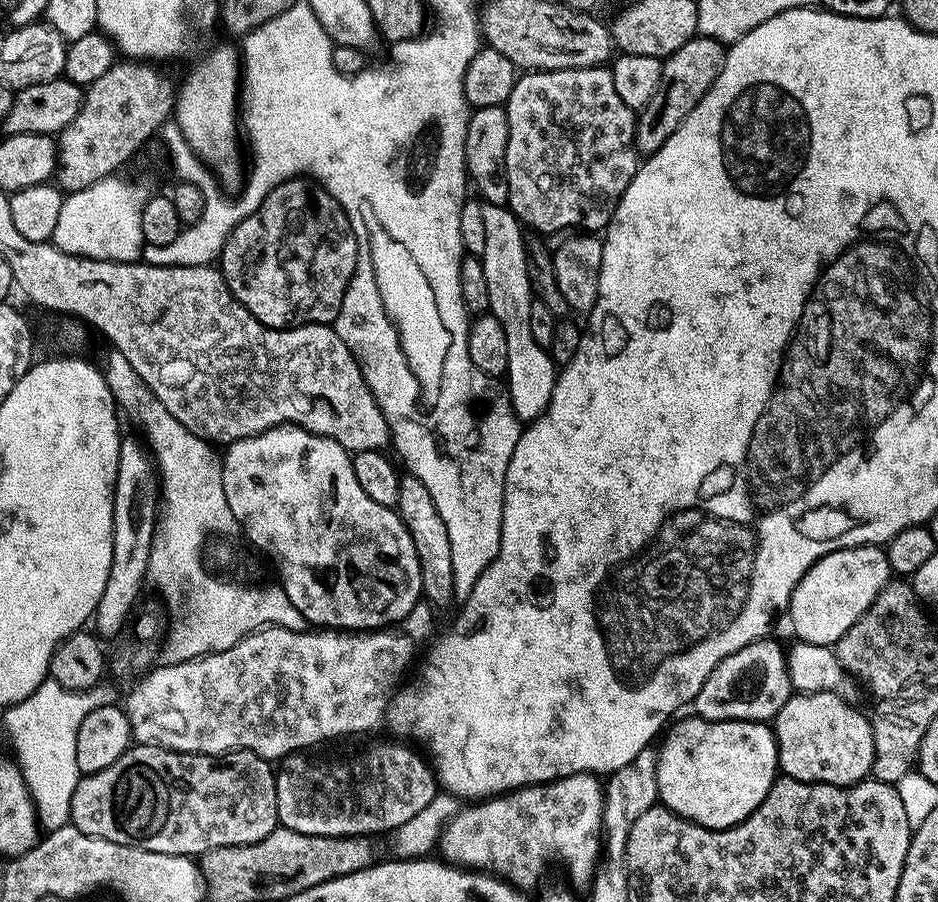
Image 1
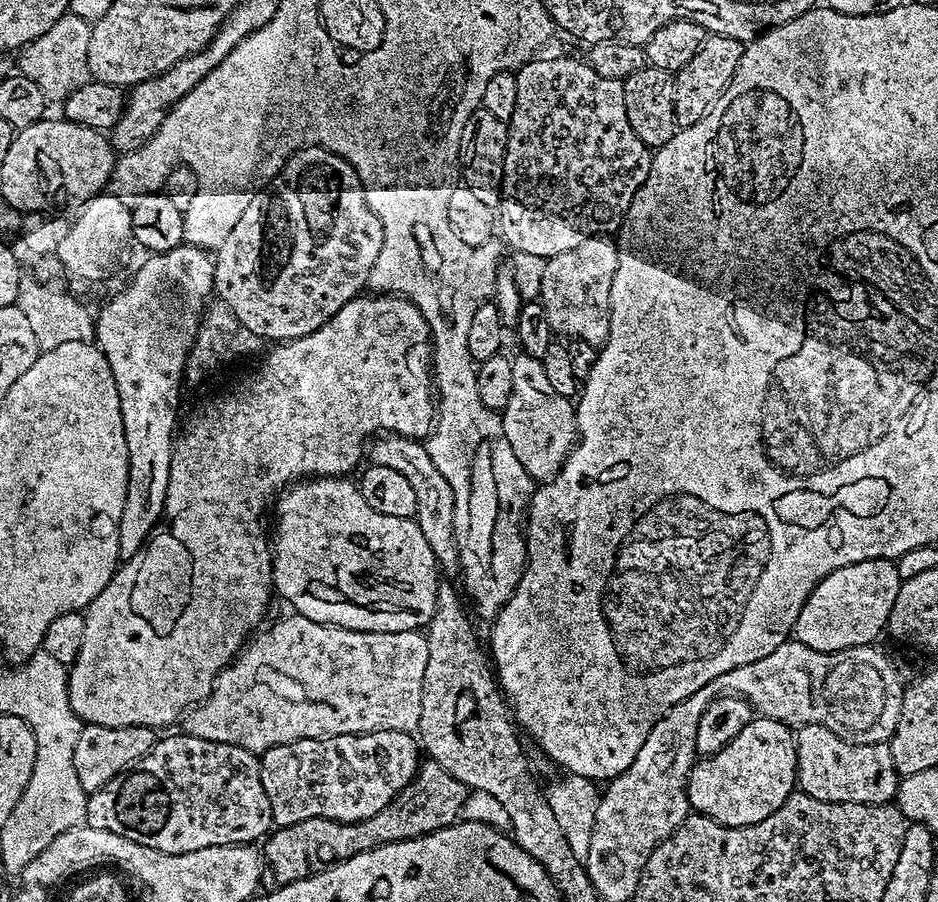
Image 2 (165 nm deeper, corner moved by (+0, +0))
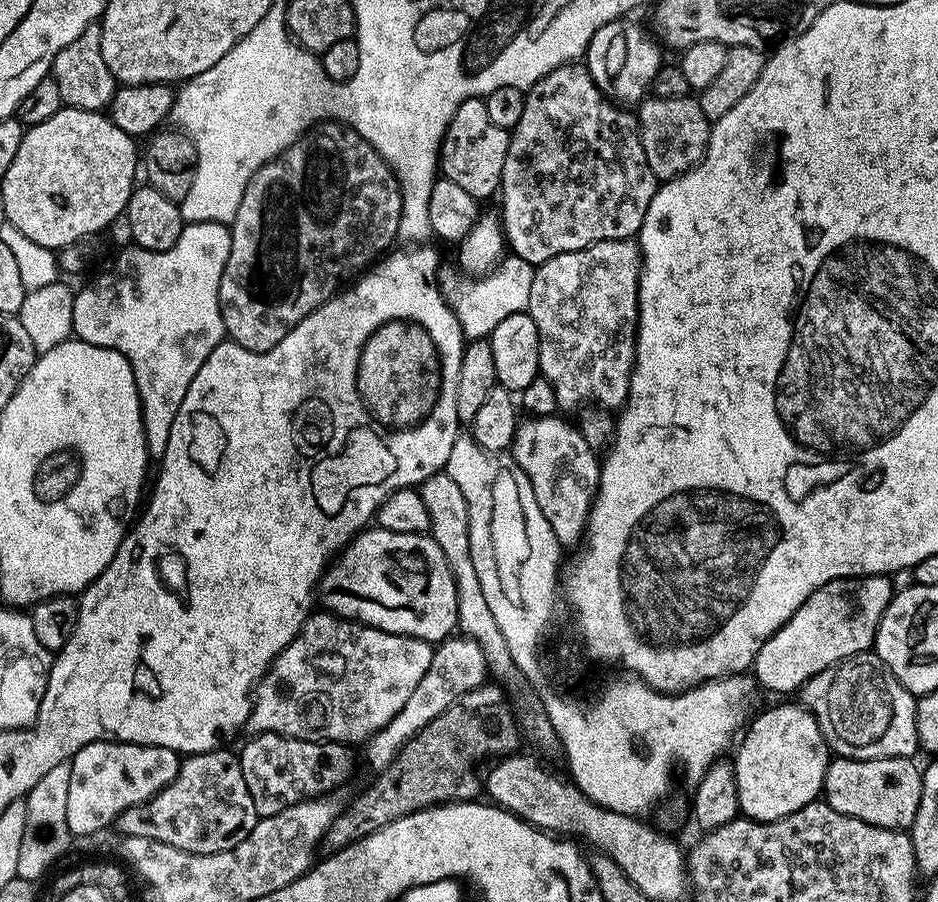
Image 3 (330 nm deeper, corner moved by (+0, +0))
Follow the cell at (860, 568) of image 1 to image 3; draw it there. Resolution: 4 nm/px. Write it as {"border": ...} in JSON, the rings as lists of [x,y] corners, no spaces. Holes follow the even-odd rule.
{"border":[[[887,575],[883,576],[853,576],[847,580],[835,580],[826,586],[822,586],[818,590],[814,590],[814,594],[810,594],[810,598],[806,598],[806,602],[802,602],[802,606],[798,606],[798,610],[790,617],[784,625],[777,630],[764,645],[762,650],[758,650],[756,655],[756,663],[754,665],[754,679],[761,689],[769,688],[772,692],[792,692],[803,688],[804,683],[814,674],[818,674],[822,670],[826,670],[830,666],[834,666],[839,660],[848,660],[852,656],[858,655],[859,652],[869,651],[876,643],[876,631],[882,622],[882,614],[888,609],[888,603],[892,601],[894,595],[894,587]]]}

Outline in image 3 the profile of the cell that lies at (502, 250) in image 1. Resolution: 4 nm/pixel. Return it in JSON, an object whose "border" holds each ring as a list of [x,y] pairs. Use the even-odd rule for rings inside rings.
{"border":[[[563,415],[533,416],[521,419],[516,426],[516,437],[510,455],[530,478],[534,499],[550,522],[561,546],[579,545],[588,527],[588,512],[596,487],[600,484],[600,460],[592,452],[576,426],[567,424]]]}

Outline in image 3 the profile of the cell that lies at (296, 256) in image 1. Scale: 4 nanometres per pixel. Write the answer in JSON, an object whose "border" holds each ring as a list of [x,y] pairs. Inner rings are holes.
{"border":[[[325,120],[323,124],[309,128],[307,133],[299,140],[295,140],[285,152],[263,164],[254,174],[254,178],[250,178],[246,194],[242,194],[242,206],[238,206],[238,214],[232,219],[230,258],[226,258],[220,283],[220,313],[227,339],[251,352],[269,352],[274,346],[278,346],[278,342],[282,342],[282,338],[286,338],[286,334],[290,334],[290,330],[298,326],[298,322],[302,322],[327,300],[331,300],[349,282],[355,281],[357,277],[367,272],[371,265],[377,263],[393,247],[392,239],[395,241],[400,235],[401,216],[402,194],[392,165],[380,157],[378,150],[374,150],[374,146],[370,146],[370,142],[362,138],[362,134],[346,127],[345,124],[337,124],[334,120]]]}

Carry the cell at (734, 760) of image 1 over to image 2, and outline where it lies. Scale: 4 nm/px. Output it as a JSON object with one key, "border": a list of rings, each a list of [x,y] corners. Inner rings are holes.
{"border":[[[754,718],[745,728],[738,730],[738,734],[726,746],[722,746],[722,750],[718,750],[712,756],[697,759],[693,764],[688,774],[688,802],[693,813],[709,816],[714,822],[725,824],[728,828],[741,828],[747,824],[762,822],[762,818],[770,818],[770,814],[774,814],[774,810],[778,810],[782,806],[782,802],[786,802],[786,798],[790,798],[790,794],[796,787],[796,737],[793,729],[777,720]]]}

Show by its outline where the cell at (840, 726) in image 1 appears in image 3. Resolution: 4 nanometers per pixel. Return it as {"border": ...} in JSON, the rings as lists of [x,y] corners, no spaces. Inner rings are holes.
{"border":[[[836,756],[828,761],[822,799],[831,808],[838,810],[838,814],[846,814],[850,818],[858,818],[883,828],[911,829],[914,814],[918,814],[918,798],[922,798],[922,768],[916,762],[906,756],[877,760],[852,760],[848,756]]]}

